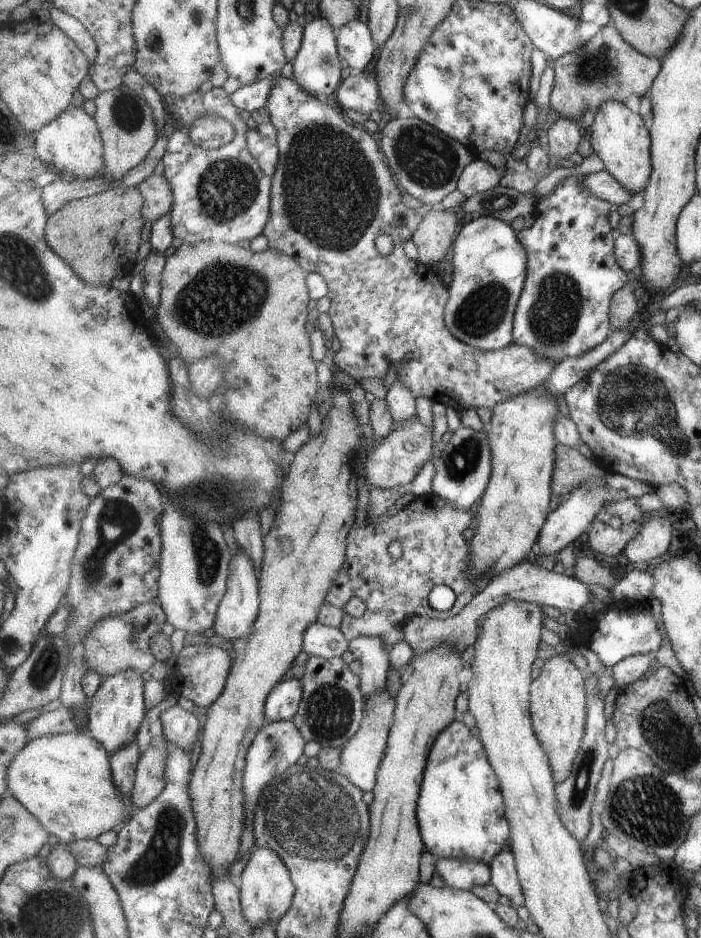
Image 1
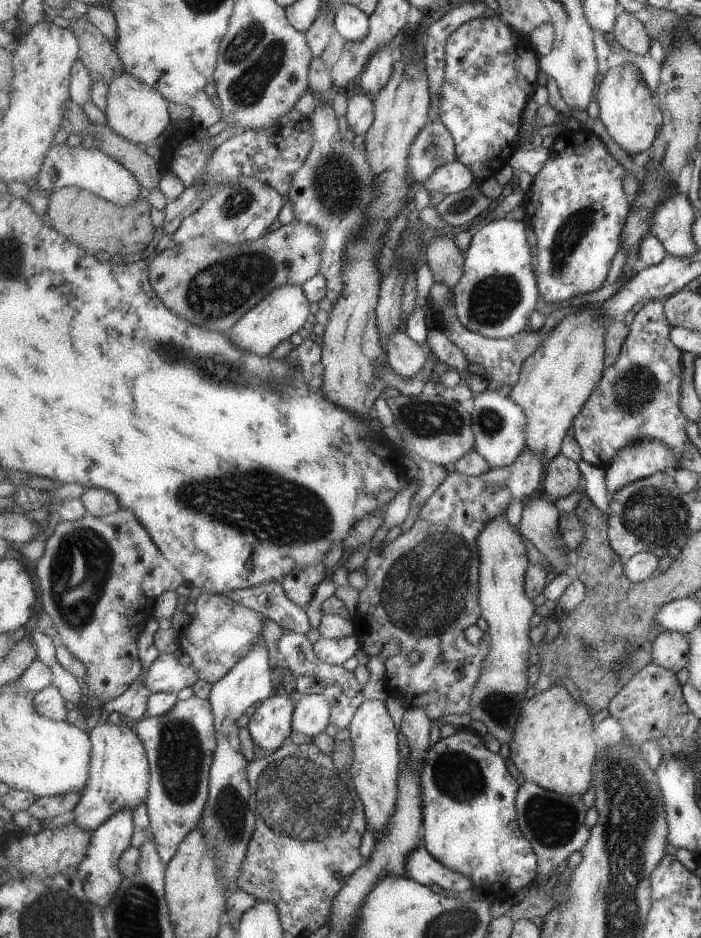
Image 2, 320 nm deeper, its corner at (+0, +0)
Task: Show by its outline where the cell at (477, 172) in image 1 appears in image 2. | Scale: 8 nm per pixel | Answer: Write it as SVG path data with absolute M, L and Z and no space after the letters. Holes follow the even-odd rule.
M453 161L441 165L433 176L424 182L423 189L427 192L441 192L450 195L467 190L477 182L473 171L461 161Z

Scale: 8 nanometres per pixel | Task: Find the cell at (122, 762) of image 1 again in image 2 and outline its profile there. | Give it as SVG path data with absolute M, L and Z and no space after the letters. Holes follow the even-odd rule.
M121 811L92 832L88 855L84 857L84 862L80 864L77 874L84 881L84 889L88 899L103 910L112 902L121 882L123 882L124 876L119 866L120 858L124 855L125 849L131 846L131 838L133 838L136 829L132 812Z

